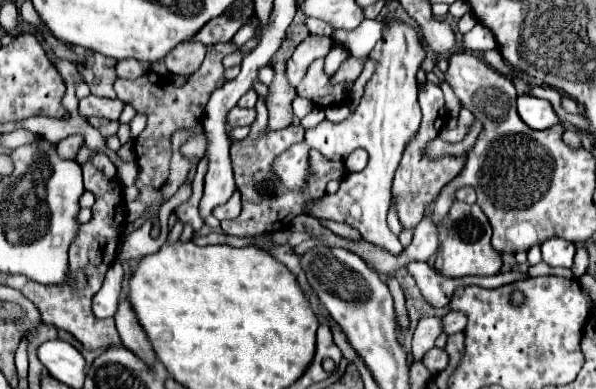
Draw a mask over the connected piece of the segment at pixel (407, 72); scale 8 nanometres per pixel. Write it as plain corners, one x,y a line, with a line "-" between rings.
392,18
384,22
382,38
370,52
370,58
376,62
376,70
366,84
360,106
352,116
344,122
320,122
316,128
306,130
304,144
308,148
316,148
330,160
340,160
341,153
349,153
349,147
362,147
370,160
366,170
350,174
340,184
336,194
326,194
322,200
310,204
310,216
346,222
352,228
360,230
362,238
382,246
392,254
402,252
400,240
390,232
386,224
386,214
392,200
392,182
398,162
402,158
404,148
410,144
410,138
418,134
420,126
420,106
418,106
418,88
416,88
416,72
426,58
426,50
422,48
418,32
402,22
400,18

